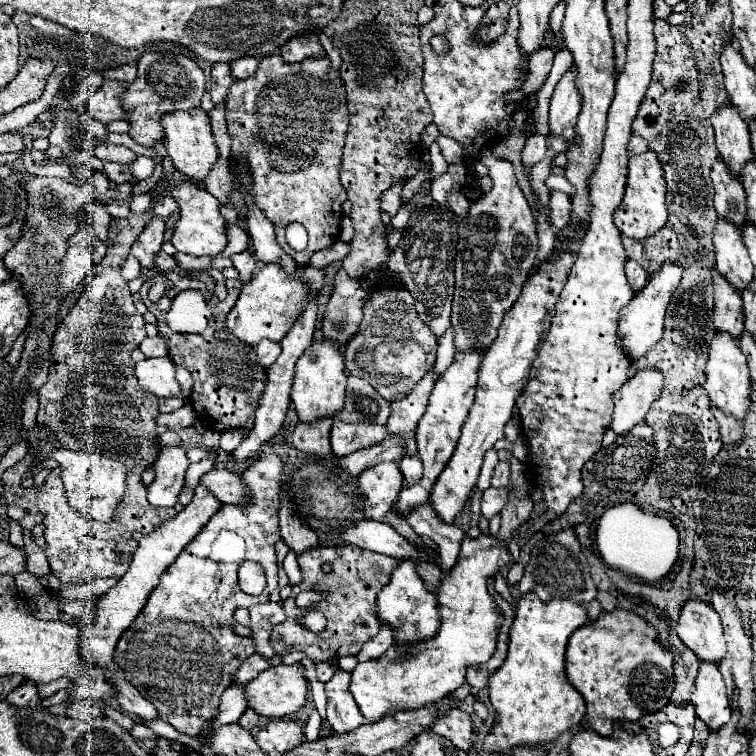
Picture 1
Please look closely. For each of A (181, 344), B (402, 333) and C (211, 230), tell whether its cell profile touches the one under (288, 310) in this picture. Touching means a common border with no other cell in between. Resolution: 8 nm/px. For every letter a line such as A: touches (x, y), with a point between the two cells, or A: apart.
A: touches (233, 335)
B: apart
C: apart

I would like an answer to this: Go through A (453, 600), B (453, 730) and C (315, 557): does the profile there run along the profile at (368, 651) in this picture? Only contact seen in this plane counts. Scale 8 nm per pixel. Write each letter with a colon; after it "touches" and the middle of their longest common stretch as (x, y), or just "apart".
A: touches (379, 656)
B: apart
C: touches (369, 639)

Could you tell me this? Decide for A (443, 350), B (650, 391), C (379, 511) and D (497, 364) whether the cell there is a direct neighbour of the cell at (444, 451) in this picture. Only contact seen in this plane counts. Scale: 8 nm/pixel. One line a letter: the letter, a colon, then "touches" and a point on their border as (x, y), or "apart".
A: touches (448, 367)
B: apart
C: touches (398, 495)
D: touches (461, 428)

